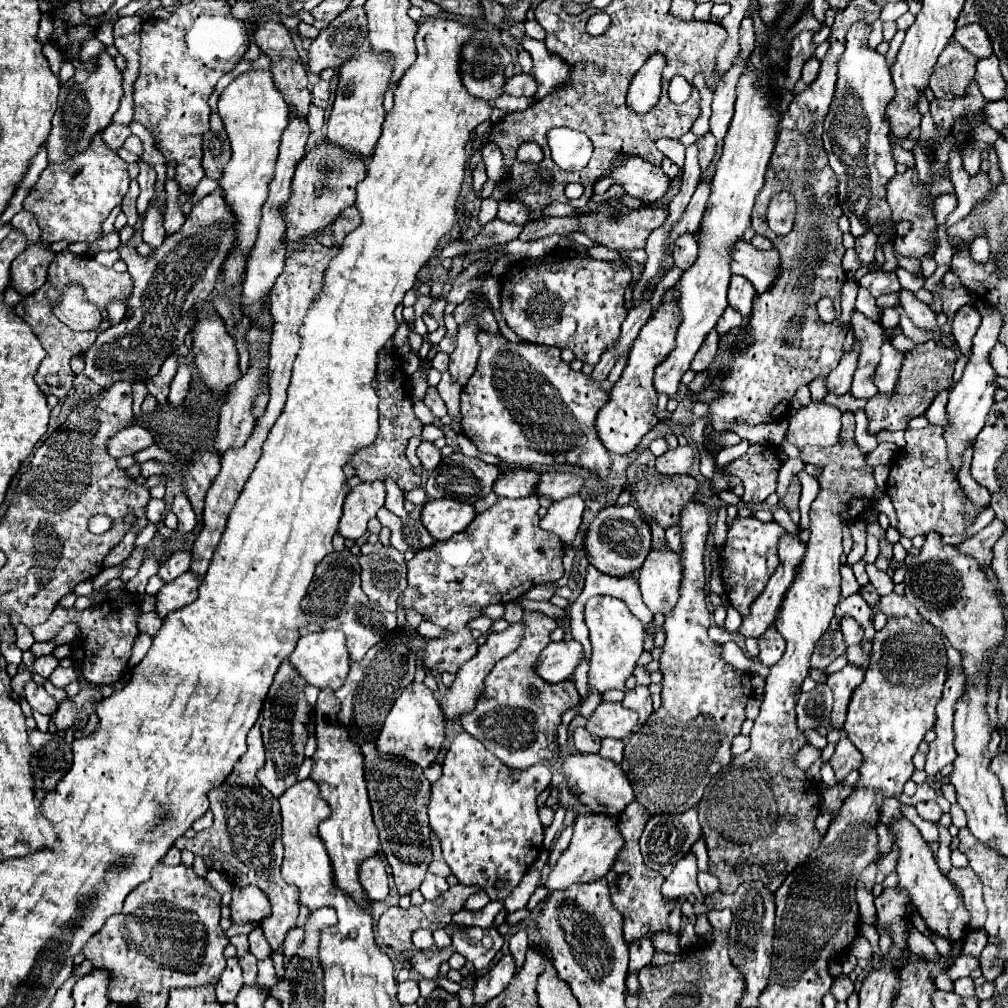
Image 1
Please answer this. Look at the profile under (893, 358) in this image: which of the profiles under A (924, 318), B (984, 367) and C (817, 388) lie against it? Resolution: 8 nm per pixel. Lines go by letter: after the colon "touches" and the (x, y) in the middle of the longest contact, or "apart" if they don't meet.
A: apart
B: apart
C: apart

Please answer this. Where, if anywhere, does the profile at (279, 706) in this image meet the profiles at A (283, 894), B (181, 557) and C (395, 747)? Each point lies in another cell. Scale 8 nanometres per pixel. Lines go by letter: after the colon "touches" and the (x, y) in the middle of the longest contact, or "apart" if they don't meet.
A: touches (263, 763)
B: apart
C: apart

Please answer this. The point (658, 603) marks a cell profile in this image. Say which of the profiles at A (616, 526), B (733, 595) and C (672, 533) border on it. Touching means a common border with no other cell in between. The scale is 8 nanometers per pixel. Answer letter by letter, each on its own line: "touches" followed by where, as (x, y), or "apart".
A: touches (644, 560)
B: apart
C: touches (672, 551)

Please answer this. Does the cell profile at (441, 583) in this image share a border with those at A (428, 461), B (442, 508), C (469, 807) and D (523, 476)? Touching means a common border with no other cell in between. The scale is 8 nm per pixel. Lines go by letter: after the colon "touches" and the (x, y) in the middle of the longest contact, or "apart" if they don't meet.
A: apart
B: touches (458, 532)
C: apart
D: touches (517, 498)

